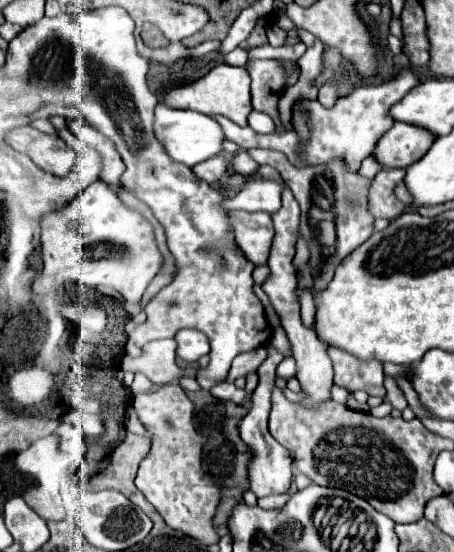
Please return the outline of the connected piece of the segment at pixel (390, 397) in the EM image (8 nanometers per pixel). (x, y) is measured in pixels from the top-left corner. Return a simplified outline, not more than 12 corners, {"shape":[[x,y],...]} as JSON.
{"shape":[[385,378],[387,402],[405,410],[407,400],[393,378]]}

